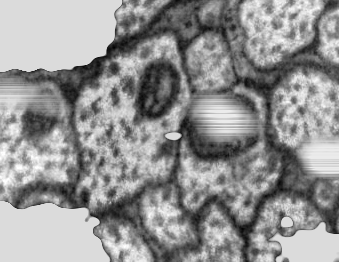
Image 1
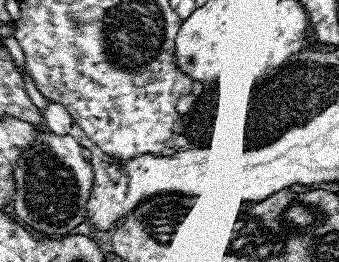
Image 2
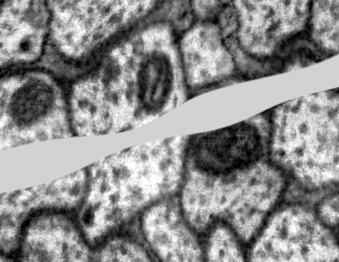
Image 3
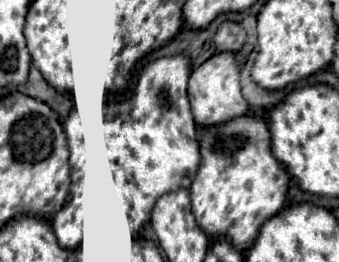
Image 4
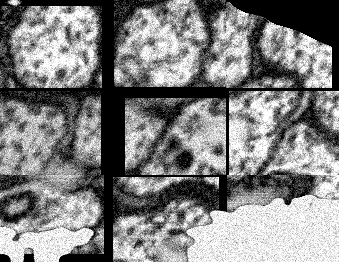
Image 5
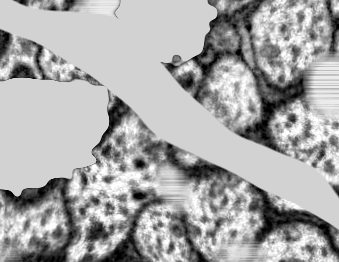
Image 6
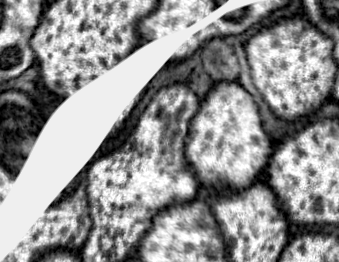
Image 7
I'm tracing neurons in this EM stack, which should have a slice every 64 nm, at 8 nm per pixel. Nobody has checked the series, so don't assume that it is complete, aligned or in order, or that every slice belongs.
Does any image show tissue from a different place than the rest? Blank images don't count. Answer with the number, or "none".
2

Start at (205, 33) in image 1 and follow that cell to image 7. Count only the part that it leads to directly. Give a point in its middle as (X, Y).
(226, 139)

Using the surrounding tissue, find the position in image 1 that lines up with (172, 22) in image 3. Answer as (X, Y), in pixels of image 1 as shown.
(177, 38)

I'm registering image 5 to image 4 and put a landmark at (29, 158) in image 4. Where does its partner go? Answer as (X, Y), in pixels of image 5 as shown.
(293, 178)

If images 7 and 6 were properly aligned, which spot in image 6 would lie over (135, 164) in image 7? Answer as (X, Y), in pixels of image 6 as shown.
(113, 174)

